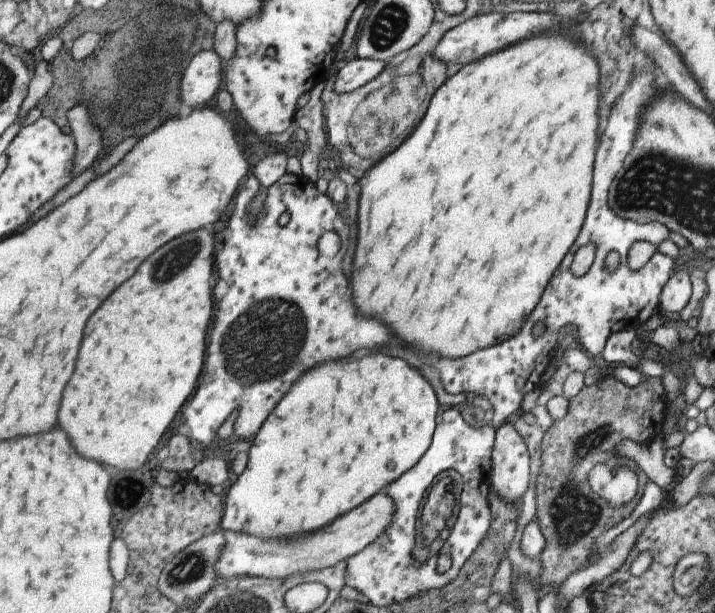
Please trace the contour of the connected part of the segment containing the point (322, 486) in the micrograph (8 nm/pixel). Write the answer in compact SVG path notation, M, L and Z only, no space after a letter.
M382 352L360 362L322 362L302 374L274 406L247 454L247 468L225 493L224 531L270 539L299 537L331 524L394 483L422 459L430 447L440 406L429 381L406 360Z

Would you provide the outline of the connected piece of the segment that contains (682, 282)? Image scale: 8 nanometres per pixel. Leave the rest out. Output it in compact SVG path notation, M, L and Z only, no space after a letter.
M684 268L673 274L661 293L659 310L662 315L676 317L692 296L691 274Z

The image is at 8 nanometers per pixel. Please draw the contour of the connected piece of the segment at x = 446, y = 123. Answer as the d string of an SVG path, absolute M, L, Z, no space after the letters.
M542 31L538 36L528 37L524 42L509 45L503 50L487 55L478 61L469 63L464 67L451 70L446 83L434 94L425 116L414 133L389 156L379 161L373 168L370 168L364 177L361 177L360 210L358 210L358 254L354 260L354 272L352 272L352 284L354 284L354 302L356 306L368 314L368 316L380 316L384 322L390 324L390 328L396 332L398 338L402 338L406 344L422 350L422 352L436 352L440 356L448 356L450 359L468 357L470 354L487 347L498 345L508 338L515 336L521 329L527 317L536 309L544 290L550 283L554 272L562 263L562 260L569 254L570 248L576 242L580 230L585 222L587 209L591 200L592 172L594 172L594 154L596 154L596 142L598 142L598 94L600 94L600 74L602 66L599 65L597 56L588 48L586 40L576 37L570 38L566 31Z

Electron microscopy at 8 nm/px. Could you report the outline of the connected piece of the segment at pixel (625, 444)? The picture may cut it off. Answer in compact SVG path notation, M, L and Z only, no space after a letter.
M660 434L648 444L642 444L624 440L616 449L618 456L624 456L632 460L649 481L656 483L662 491L672 490L682 477L675 469L670 469L662 462L663 445Z

